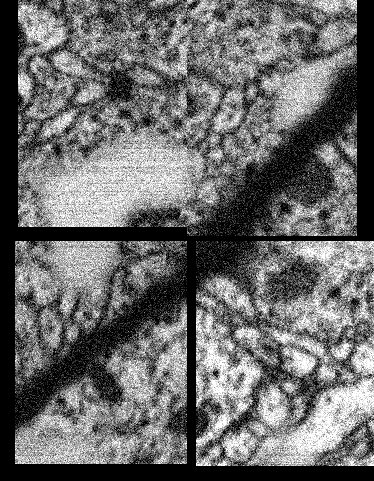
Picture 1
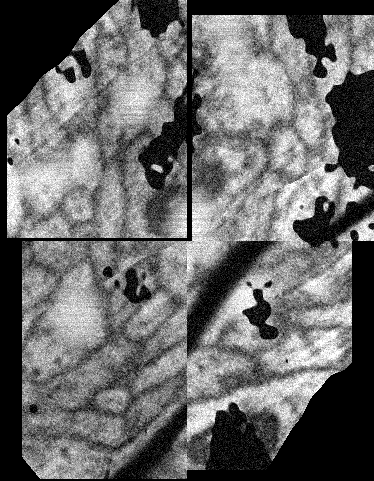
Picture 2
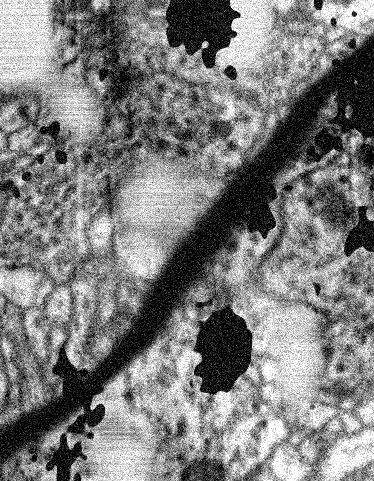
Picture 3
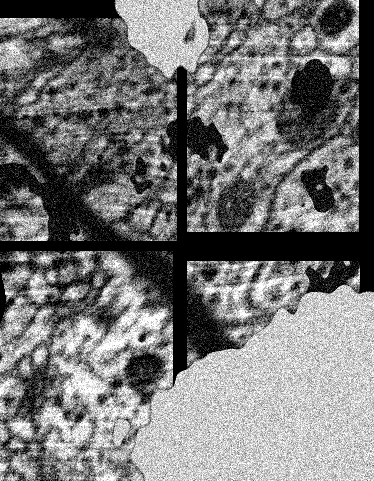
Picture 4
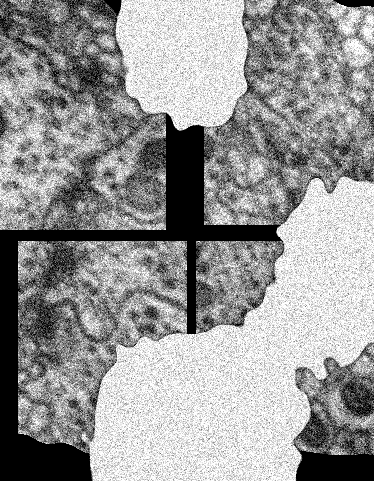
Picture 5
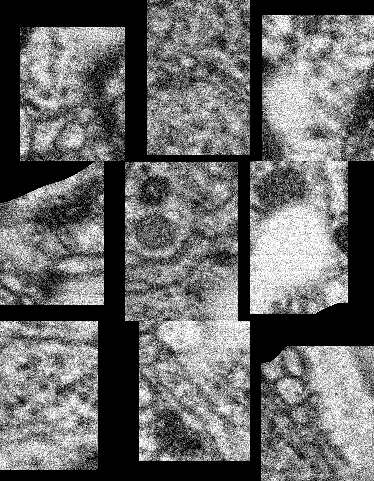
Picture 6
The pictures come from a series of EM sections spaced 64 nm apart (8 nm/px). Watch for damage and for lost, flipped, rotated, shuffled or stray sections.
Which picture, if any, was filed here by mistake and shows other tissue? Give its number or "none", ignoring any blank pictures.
2

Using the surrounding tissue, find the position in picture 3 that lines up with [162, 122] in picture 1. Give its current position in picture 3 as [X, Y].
[154, 120]

